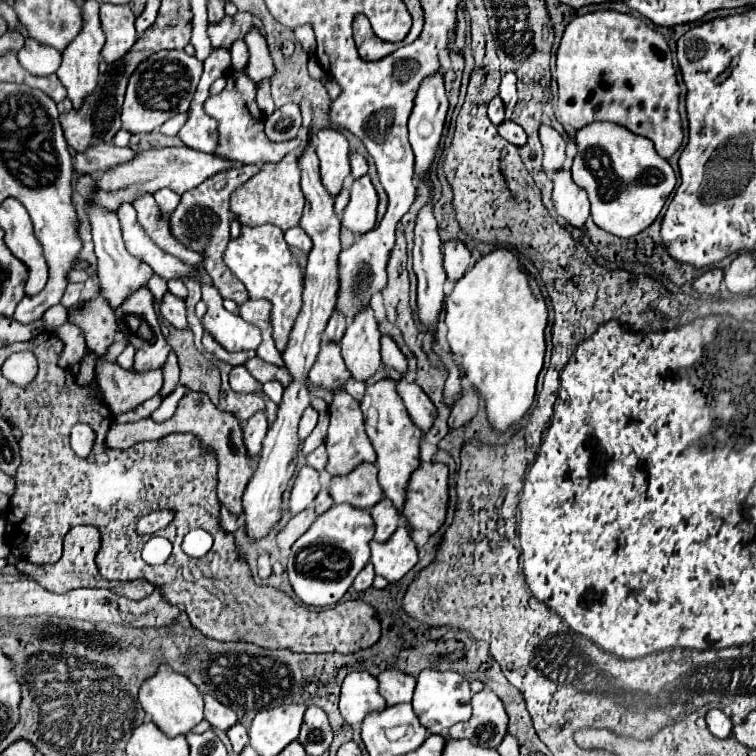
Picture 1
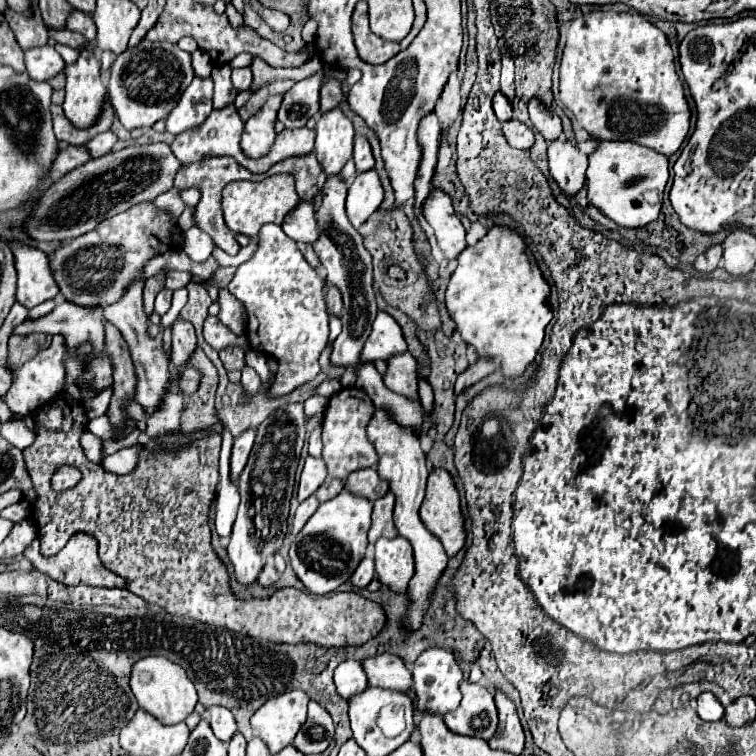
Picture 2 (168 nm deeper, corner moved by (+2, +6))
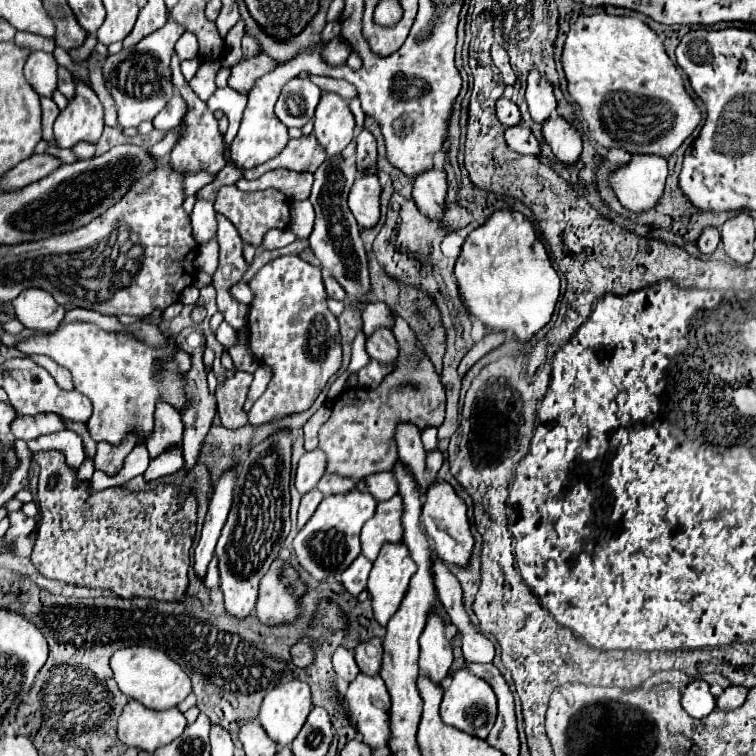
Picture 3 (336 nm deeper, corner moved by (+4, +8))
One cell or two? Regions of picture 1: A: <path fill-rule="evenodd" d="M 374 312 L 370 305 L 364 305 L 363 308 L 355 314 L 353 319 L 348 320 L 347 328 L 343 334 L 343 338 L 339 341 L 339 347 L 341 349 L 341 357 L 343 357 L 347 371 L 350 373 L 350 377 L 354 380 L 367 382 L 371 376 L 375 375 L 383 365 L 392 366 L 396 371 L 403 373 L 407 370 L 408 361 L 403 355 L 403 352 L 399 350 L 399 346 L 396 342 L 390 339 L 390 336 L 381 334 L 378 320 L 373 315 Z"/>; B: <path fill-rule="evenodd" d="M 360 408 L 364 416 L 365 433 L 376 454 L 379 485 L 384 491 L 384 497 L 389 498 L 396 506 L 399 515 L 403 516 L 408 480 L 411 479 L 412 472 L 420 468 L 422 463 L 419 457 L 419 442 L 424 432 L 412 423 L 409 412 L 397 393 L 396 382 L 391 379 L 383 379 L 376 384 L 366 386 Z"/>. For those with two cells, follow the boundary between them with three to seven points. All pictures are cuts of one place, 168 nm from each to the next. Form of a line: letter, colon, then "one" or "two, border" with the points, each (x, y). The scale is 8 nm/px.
A: two, border (381, 334), (379, 352), (382, 365)
B: one

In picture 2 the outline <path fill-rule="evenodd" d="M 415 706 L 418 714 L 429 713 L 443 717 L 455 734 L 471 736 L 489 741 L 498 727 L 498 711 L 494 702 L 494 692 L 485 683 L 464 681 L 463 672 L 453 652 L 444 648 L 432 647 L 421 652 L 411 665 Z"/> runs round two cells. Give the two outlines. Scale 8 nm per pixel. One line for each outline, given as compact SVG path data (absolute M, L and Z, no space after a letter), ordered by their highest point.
M432 647L421 652L417 660L411 665L415 706L418 714L436 714L444 717L453 713L461 705L462 693L460 685L464 681L463 672L453 652L444 648Z
M462 681L460 689L461 705L443 717L447 728L455 734L491 740L498 727L494 692L483 682Z

